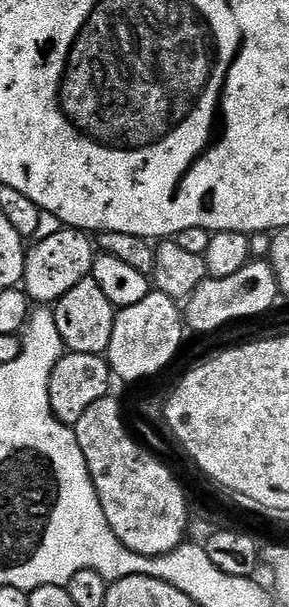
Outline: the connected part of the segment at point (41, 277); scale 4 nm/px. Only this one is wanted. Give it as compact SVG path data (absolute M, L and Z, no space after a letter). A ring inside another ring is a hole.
M57 229L46 239L38 238L25 253L25 277L23 290L34 304L56 304L79 281L90 278L95 250L88 234L76 229ZM37 243L37 244L36 244ZM34 245L34 247L33 247Z

